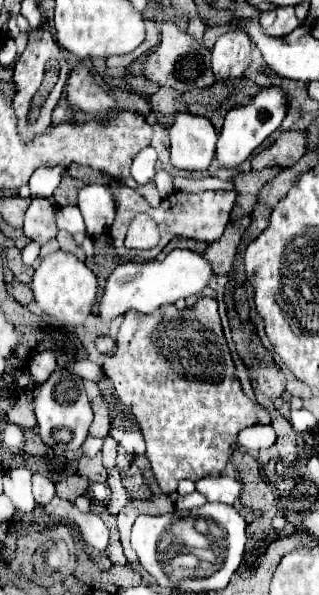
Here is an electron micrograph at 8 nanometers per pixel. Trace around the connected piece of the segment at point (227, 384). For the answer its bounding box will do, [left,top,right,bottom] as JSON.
[103,298,269,494]

